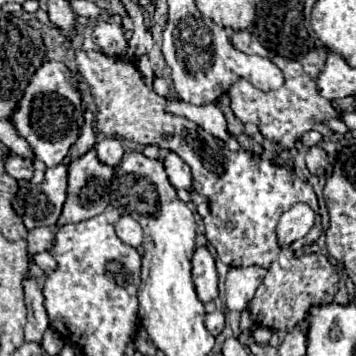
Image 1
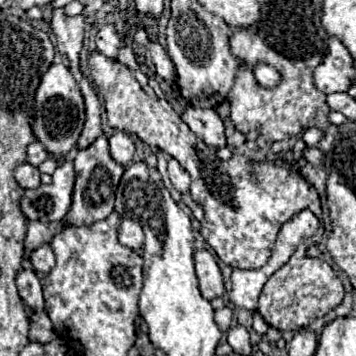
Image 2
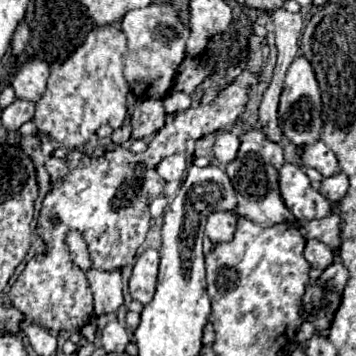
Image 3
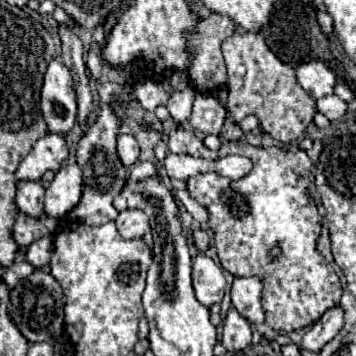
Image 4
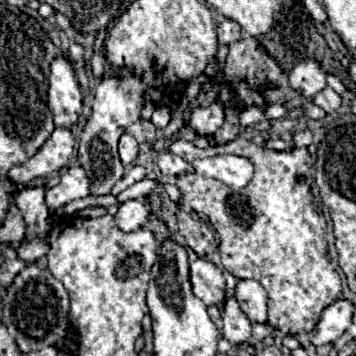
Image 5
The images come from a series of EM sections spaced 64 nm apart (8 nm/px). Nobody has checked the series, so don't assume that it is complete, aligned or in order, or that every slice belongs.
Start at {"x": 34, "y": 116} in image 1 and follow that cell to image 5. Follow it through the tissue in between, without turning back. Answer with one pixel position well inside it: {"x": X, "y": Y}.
{"x": 65, "y": 103}

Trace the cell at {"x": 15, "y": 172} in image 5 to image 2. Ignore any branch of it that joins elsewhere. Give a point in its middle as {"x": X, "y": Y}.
{"x": 37, "y": 155}

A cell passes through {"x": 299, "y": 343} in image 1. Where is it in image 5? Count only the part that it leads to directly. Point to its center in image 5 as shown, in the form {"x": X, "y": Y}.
{"x": 337, "y": 318}

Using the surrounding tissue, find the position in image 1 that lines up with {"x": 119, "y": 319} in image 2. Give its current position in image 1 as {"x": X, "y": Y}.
{"x": 120, "y": 319}

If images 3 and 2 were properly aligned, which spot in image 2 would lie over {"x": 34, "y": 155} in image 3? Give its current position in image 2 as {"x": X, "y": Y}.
{"x": 324, "y": 142}

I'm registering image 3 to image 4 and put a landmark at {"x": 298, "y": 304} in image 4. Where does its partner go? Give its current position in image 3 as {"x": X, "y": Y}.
{"x": 55, "y": 305}

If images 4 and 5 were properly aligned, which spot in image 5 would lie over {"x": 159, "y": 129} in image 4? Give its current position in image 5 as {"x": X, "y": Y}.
{"x": 155, "y": 131}

